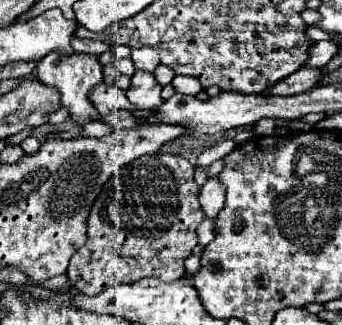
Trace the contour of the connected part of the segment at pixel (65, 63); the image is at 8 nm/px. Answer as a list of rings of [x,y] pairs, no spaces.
[[[50,53],[50,57],[44,57],[38,65],[36,65],[36,79],[48,87],[54,87],[58,89],[60,93],[60,107],[62,109],[68,109],[70,113],[70,119],[84,127],[86,123],[92,123],[92,121],[98,121],[100,115],[94,107],[94,103],[90,101],[90,93],[96,85],[102,83],[102,67],[100,63],[96,61],[96,55],[86,55],[86,53],[72,53],[70,57],[64,57],[60,63],[58,63],[58,55],[56,53]]]

